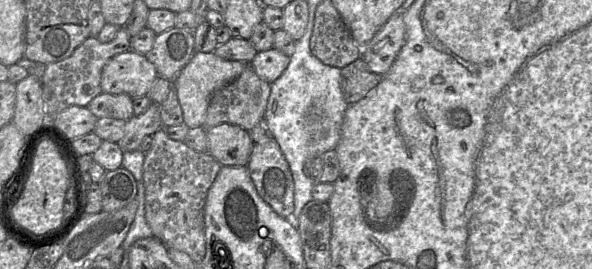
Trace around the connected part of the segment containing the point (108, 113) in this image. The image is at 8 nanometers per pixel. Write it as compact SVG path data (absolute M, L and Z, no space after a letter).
M100 93L86 107L97 119L110 117L128 121L134 116L132 99L127 94Z

